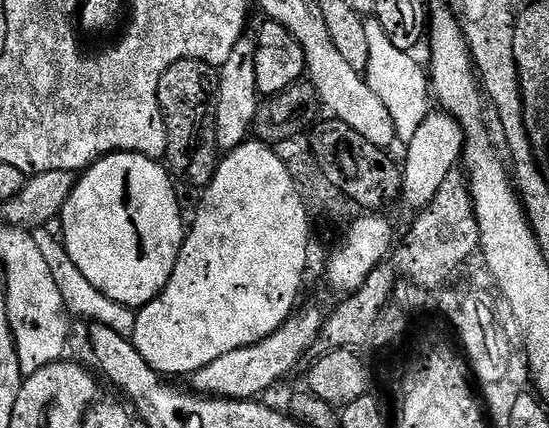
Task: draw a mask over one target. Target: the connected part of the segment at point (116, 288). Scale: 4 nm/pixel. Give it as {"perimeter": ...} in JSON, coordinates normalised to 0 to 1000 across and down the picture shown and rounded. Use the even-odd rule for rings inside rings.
{"perimeter":[[[197,360],[193,369],[177,371],[142,414],[137,439],[122,458],[122,467],[111,486],[107,547],[115,558],[115,572],[128,612],[137,617],[137,626],[144,636],[151,636],[151,645],[158,645],[158,654],[166,654],[166,664],[173,664],[173,673],[180,673],[180,682],[188,682],[188,692],[202,692],[202,701],[237,720],[255,720],[291,692],[293,675],[308,661],[308,647],[319,626],[330,572],[337,565],[341,544],[341,519],[339,512],[337,519],[330,512],[330,472],[322,465],[322,444],[315,432],[319,425],[306,395],[288,371],[270,369],[259,360]]]}

